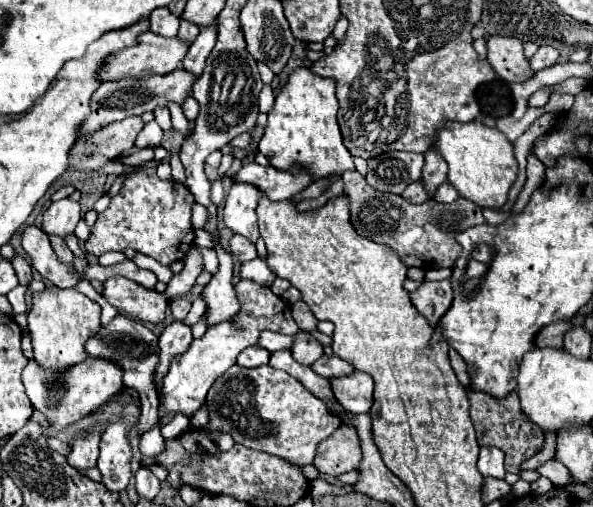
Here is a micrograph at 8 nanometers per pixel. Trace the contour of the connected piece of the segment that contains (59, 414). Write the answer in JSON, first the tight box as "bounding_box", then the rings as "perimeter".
{"bounding_box":[23,358,123,430],"perimeter":[[[87,358],[85,362],[61,374],[45,372],[33,360],[29,360],[23,370],[23,384],[33,408],[41,410],[49,420],[55,420],[55,424],[51,426],[53,430],[63,430],[75,420],[81,420],[83,416],[99,408],[109,396],[119,392],[123,388],[123,374],[119,372],[119,368],[115,368],[115,364],[111,364],[111,360],[99,358]]]}

